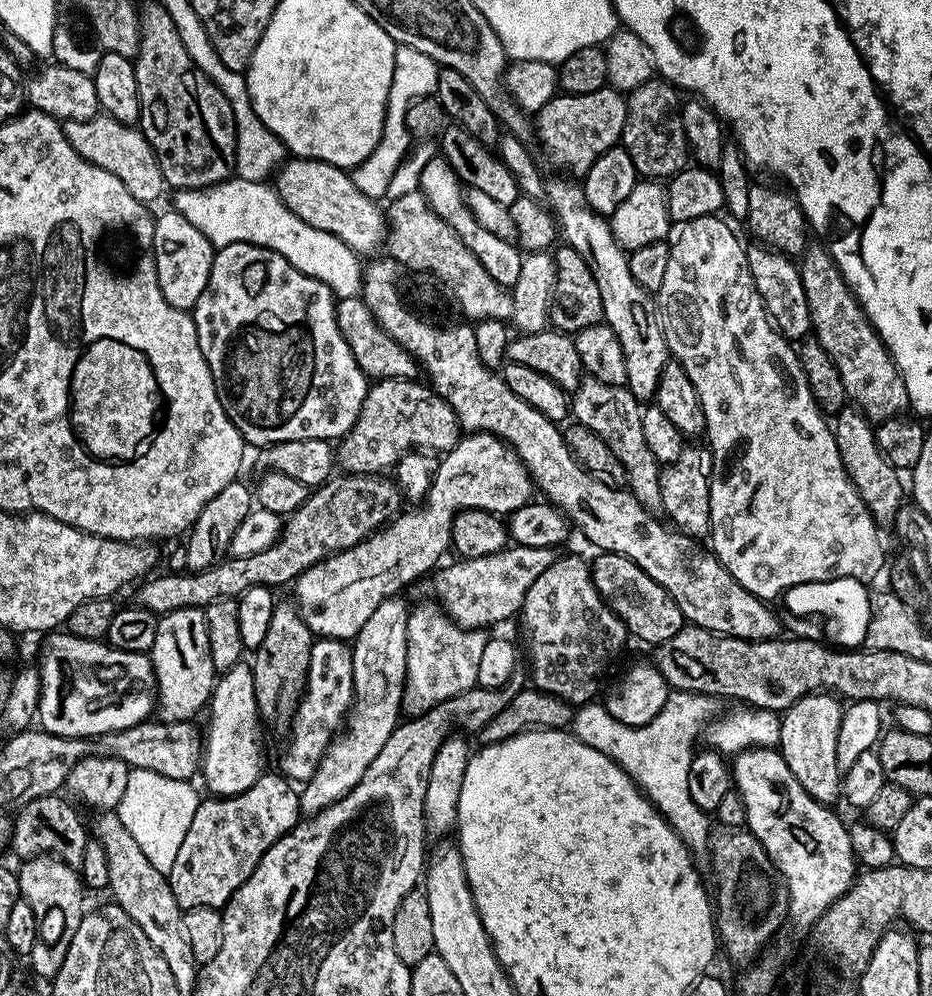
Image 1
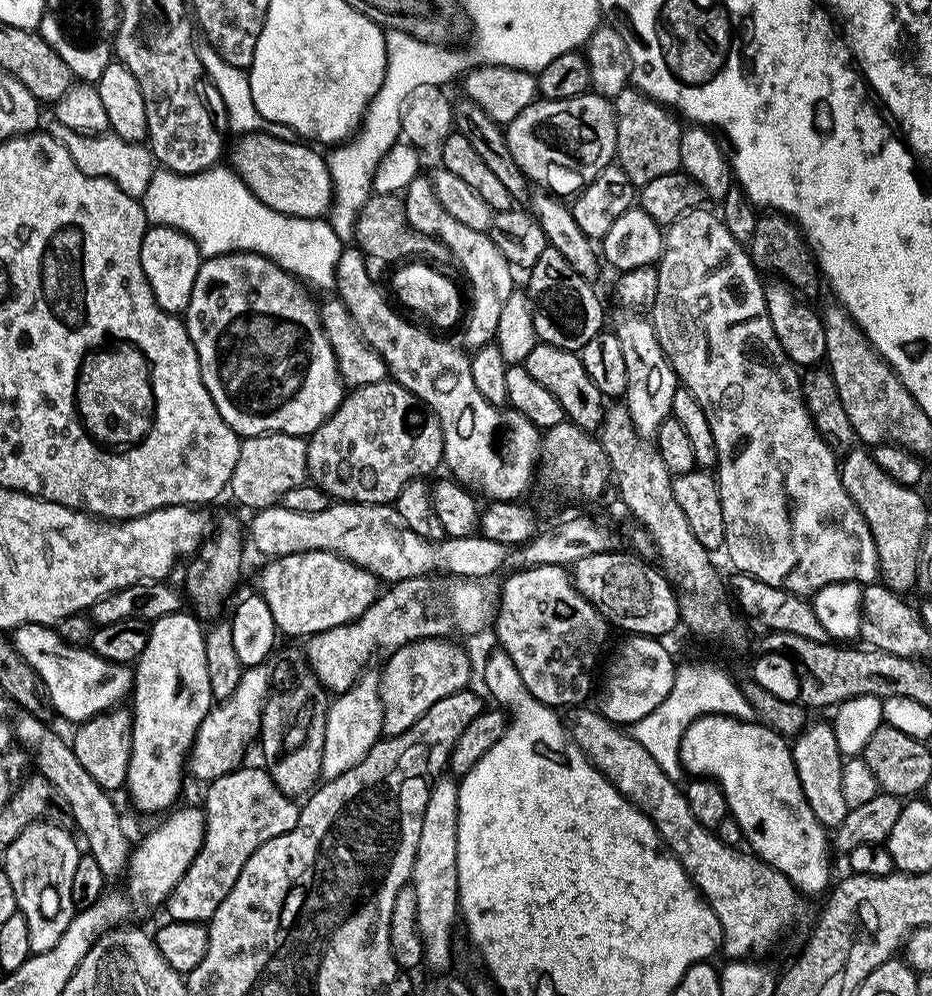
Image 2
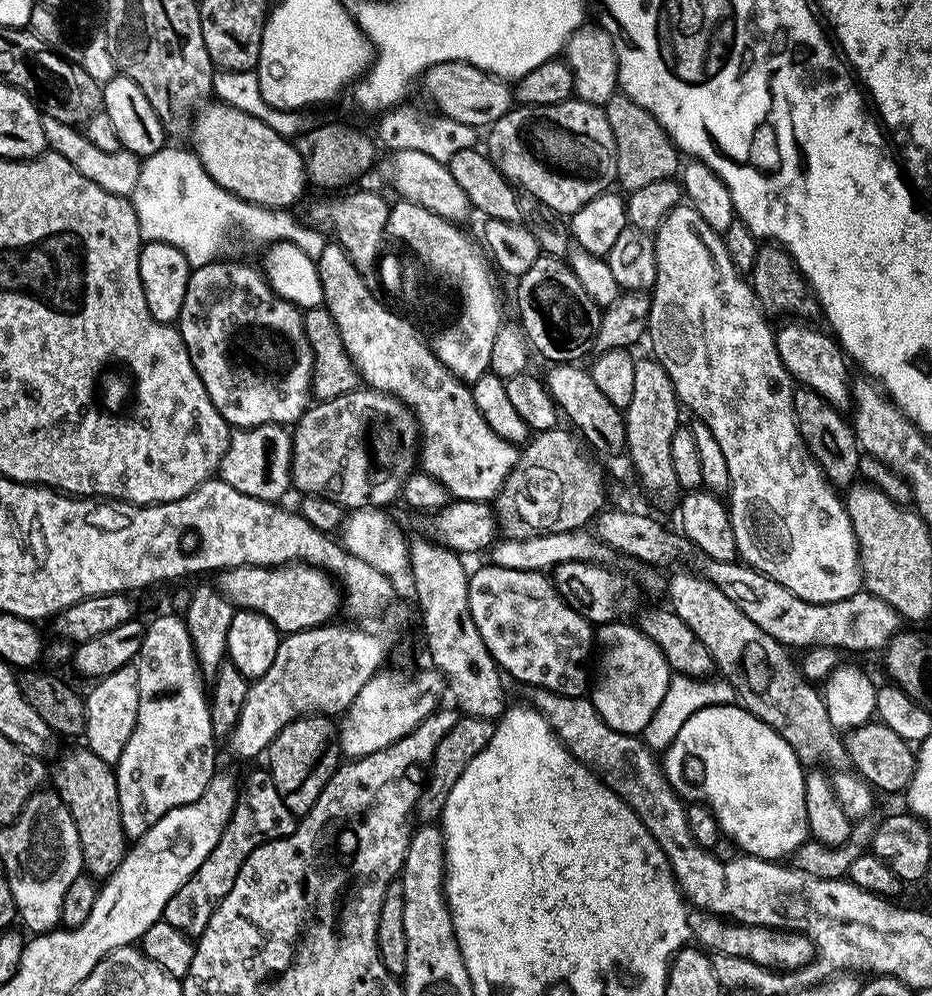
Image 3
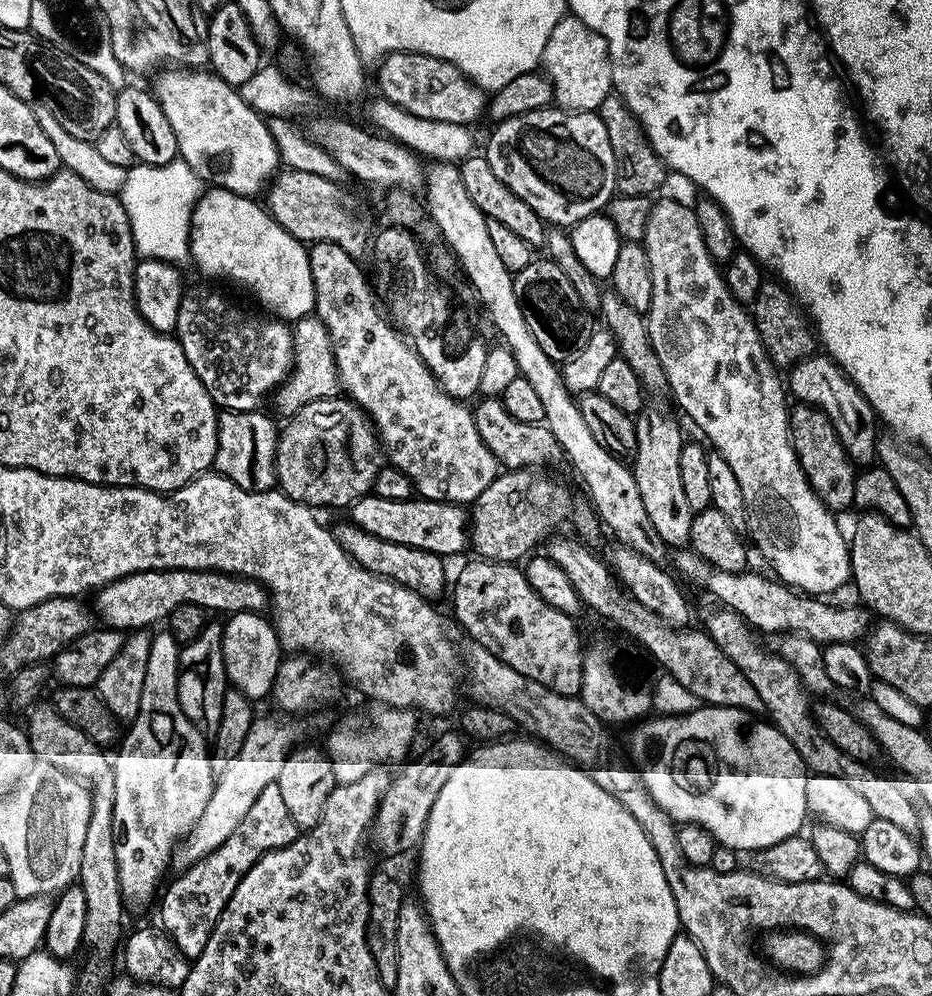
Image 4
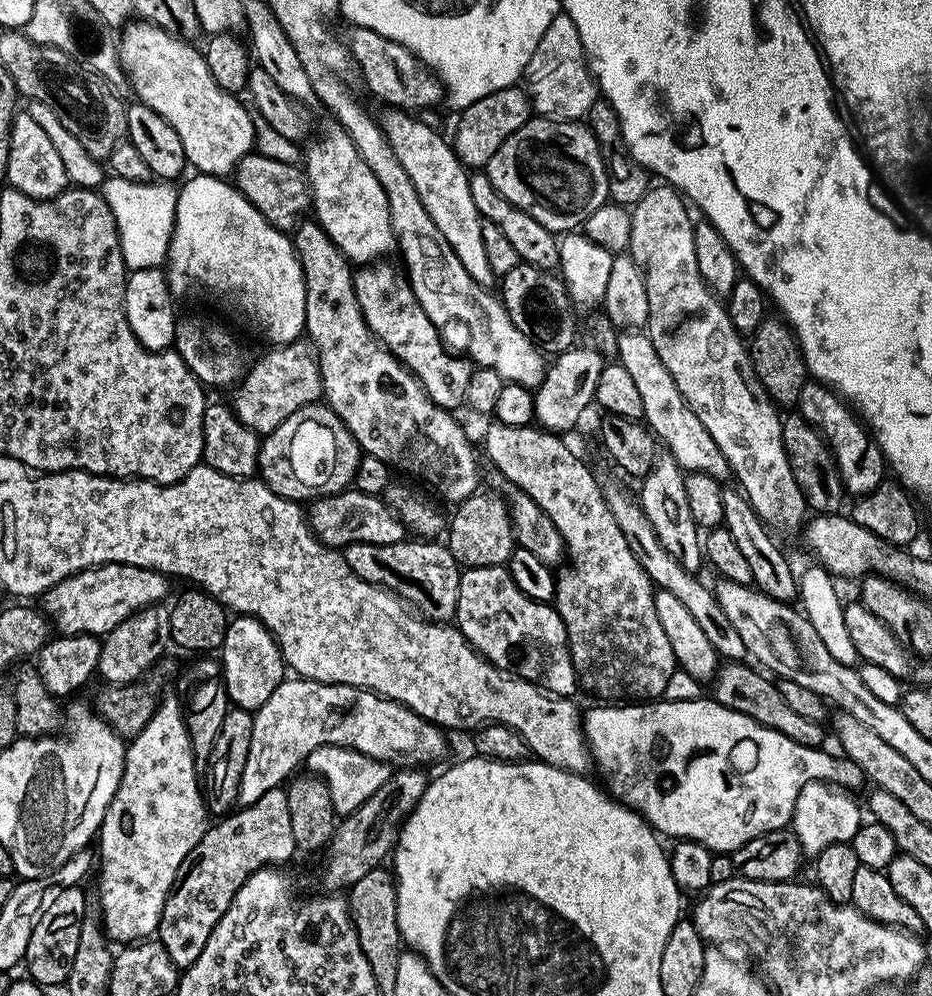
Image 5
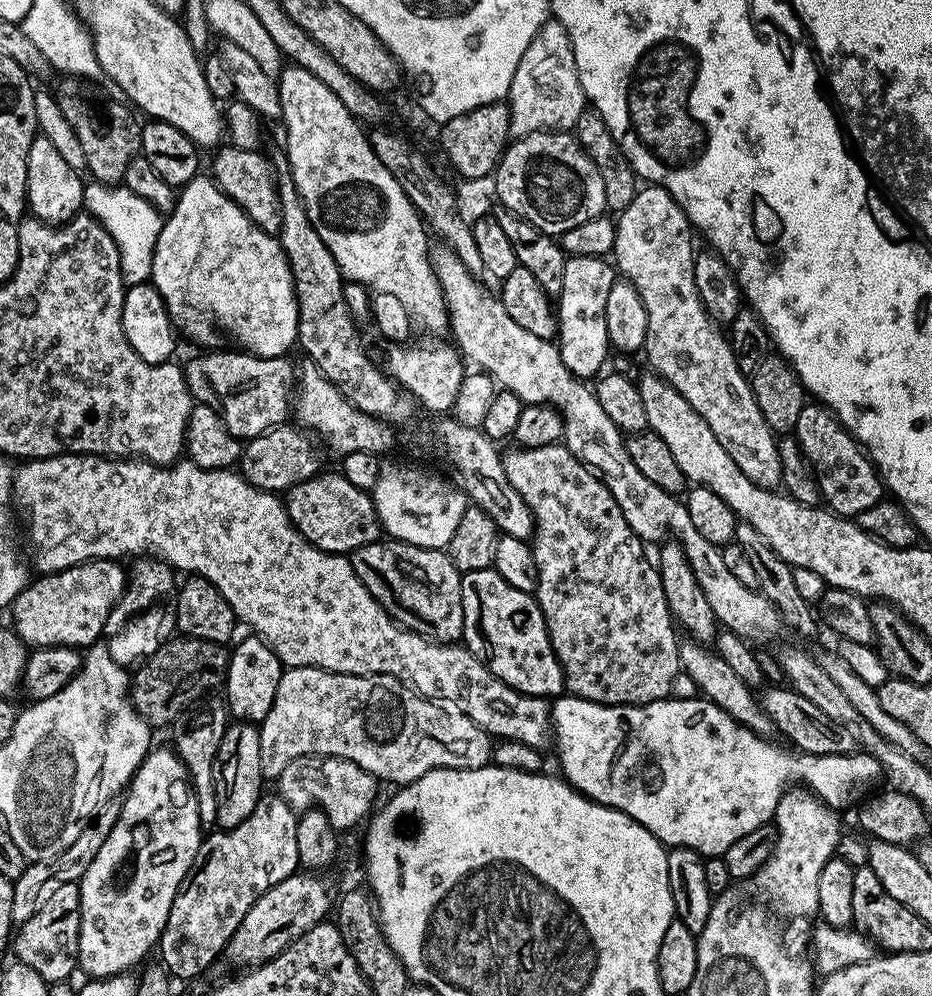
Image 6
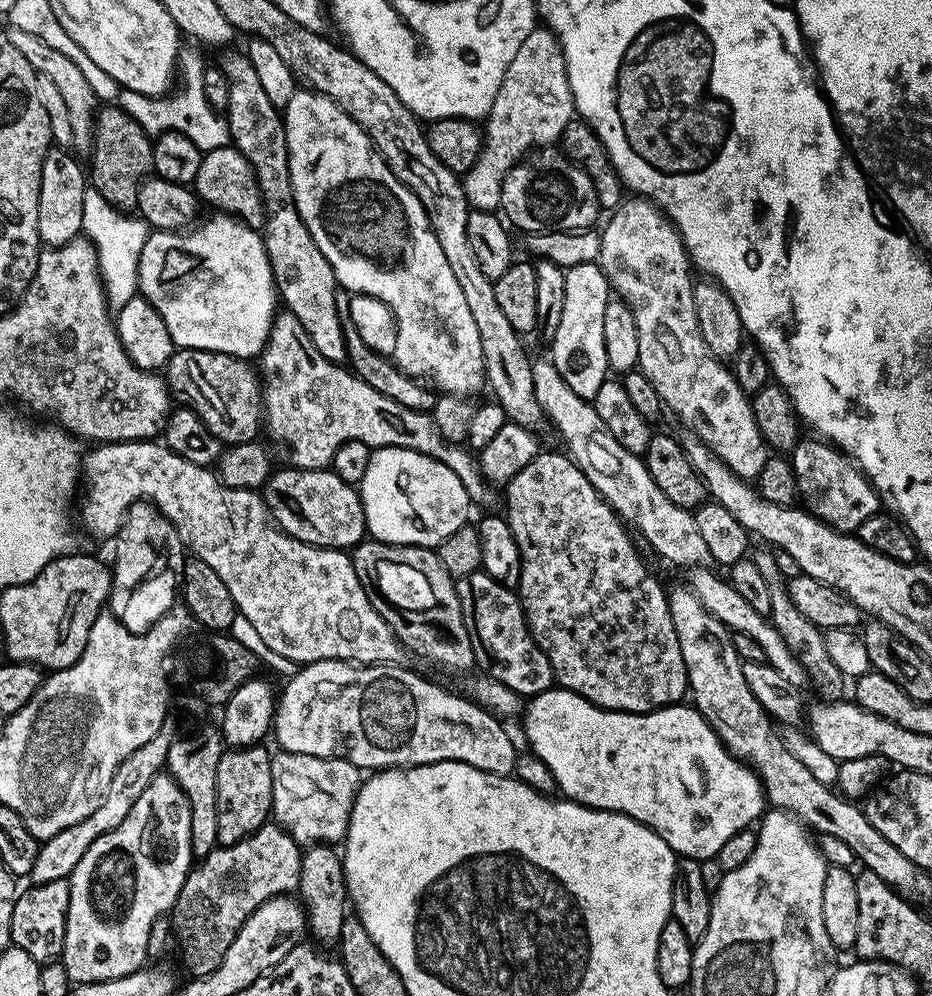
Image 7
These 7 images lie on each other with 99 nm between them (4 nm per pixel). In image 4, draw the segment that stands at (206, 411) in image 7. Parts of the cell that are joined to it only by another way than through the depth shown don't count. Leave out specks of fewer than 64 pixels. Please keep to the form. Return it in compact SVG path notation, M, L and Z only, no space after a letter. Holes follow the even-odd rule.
M314 314L295 321L292 333L292 366L274 392L277 410L284 418L291 418L298 410L302 410L302 406L310 402L333 399L340 391L334 350L326 326Z

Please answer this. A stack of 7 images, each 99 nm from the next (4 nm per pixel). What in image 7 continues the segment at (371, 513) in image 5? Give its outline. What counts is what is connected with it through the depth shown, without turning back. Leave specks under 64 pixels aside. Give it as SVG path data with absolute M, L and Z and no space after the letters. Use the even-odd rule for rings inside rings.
M287 466L273 471L262 489L264 504L287 536L316 548L351 550L365 539L368 523L364 503L355 487L331 470Z

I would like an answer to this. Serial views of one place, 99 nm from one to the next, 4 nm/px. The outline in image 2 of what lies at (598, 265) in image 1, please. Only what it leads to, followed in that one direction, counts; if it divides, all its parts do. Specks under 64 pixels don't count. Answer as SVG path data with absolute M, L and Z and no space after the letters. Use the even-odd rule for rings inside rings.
M624 310L619 314L621 316L616 320L614 331L626 362L626 390L622 403L630 410L630 419L637 434L651 441L658 434L658 426L662 426L662 422L666 422L666 418L672 414L674 394L678 387L676 371L670 366L658 342L651 319L636 310Z

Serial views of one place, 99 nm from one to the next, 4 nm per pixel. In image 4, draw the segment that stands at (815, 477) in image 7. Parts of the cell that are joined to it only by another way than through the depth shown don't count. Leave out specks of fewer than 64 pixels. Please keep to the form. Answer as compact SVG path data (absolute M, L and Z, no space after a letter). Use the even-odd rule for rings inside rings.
M813 354L792 365L786 372L786 388L793 401L811 404L825 412L841 439L846 454L857 469L873 467L877 463L876 442L878 417L870 406L866 394L854 386L854 382L827 354Z

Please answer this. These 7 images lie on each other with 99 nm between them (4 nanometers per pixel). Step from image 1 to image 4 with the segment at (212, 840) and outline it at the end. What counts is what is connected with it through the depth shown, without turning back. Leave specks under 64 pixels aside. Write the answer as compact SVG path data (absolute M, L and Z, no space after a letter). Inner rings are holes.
M274 783L266 786L262 794L258 794L258 802L246 810L246 818L238 822L238 830L222 842L210 854L206 854L200 860L195 860L189 868L179 873L180 877L169 886L163 889L160 900L159 927L172 939L187 956L189 961L197 960L206 950L206 942L218 922L218 918L224 913L224 907L230 902L238 882L268 852L286 847L294 842L298 835L298 829L294 818L290 818L290 810L286 810L286 801L282 799L282 790Z

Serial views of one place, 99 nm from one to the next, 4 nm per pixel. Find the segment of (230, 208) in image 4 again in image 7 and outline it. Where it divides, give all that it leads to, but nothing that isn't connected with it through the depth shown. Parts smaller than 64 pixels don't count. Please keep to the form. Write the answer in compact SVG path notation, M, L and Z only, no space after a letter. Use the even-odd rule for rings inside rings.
M212 214L201 228L195 228L187 234L177 230L153 231L149 235L138 258L136 286L139 295L145 296L150 306L162 314L162 322L166 322L166 330L170 330L170 338L176 348L221 352L237 356L239 360L251 361L259 357L267 346L272 321L278 311L276 280L272 277L264 237L235 216L223 214Z

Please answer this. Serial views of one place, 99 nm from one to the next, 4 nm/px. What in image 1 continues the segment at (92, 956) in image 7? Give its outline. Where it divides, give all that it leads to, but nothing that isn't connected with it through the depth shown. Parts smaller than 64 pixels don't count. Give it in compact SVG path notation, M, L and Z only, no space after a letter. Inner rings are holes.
M183 608L167 612L158 619L158 634L150 653L156 675L158 716L164 722L188 722L196 711L212 699L218 673L210 662L210 642L206 642L206 622L203 608Z

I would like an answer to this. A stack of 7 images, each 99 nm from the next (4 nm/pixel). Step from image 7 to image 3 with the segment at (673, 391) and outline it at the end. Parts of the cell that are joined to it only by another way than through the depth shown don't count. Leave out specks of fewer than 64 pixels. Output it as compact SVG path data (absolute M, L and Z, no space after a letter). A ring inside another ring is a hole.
M686 202L679 204L662 222L662 226L654 234L656 241L656 261L658 262L658 274L656 285L650 290L652 305L648 315L648 330L646 333L647 343L652 343L651 355L666 370L666 374L672 379L672 385L676 391L676 398L685 409L693 413L695 419L701 420L714 434L718 446L722 446L722 454L726 457L726 466L730 470L730 486L726 493L728 505L728 517L734 530L734 542L736 543L736 555L748 567L756 569L763 576L769 576L774 582L786 586L790 594L802 598L806 602L815 604L833 604L842 602L842 598L850 598L854 593L861 591L862 577L860 574L860 551L856 545L854 526L850 522L847 510L844 509L844 501L838 495L837 489L828 483L819 468L818 462L811 456L810 450L803 442L802 434L795 420L795 410L792 405L794 381L788 375L786 366L782 366L782 358L776 349L776 338L773 325L766 315L756 296L752 293L751 283L741 274L730 260L730 254L726 254L723 235L710 226L706 226L698 210L694 210Z

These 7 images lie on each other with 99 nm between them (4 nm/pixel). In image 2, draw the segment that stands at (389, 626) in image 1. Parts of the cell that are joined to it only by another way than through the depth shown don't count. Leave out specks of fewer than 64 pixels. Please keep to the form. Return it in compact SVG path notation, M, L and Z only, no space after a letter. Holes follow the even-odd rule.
M372 670L365 671L355 686L339 693L329 703L326 718L326 740L322 746L322 766L320 774L324 780L338 778L338 774L346 774L358 762L366 758L366 754L381 739L384 731L384 707L380 697L380 677Z

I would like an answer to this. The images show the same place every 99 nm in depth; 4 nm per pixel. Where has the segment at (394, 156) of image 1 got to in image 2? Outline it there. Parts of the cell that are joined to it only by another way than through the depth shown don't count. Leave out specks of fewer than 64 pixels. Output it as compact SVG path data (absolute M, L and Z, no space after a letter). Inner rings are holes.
M392 32L387 37L388 68L378 94L370 101L364 119L355 136L341 145L335 145L325 157L330 170L333 191L337 194L356 194L357 205L362 205L372 194L374 170L385 154L401 139L399 110L402 100L414 86L427 83L448 86L469 67L470 61L464 52L452 52L451 47L426 44L413 40L405 32Z

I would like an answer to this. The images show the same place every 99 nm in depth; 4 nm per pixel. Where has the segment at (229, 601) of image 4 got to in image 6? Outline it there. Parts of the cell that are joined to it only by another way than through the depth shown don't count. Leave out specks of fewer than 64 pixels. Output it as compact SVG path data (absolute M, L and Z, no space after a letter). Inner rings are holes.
M88 560L85 564L75 564L61 572L41 575L40 580L33 579L27 588L17 594L10 605L12 612L11 627L20 639L33 649L38 648L75 648L87 649L97 643L108 624L108 615L116 603L121 603L126 583L126 568L123 563L114 560Z

